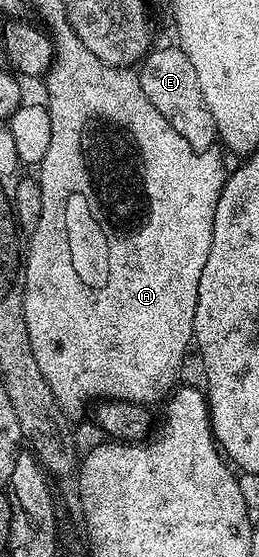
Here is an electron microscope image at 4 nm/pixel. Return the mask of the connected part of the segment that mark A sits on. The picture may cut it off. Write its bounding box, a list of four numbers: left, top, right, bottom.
[22,19,226,411]

